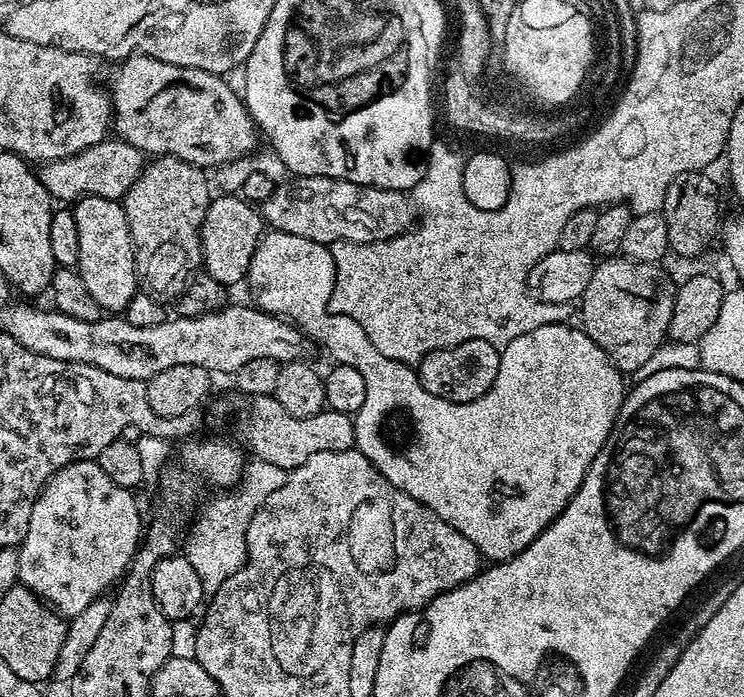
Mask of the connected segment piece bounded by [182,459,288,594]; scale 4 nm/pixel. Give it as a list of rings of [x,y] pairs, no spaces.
[[[253,459],[245,463],[240,481],[225,496],[216,496],[196,516],[192,524],[192,533],[187,536],[182,544],[183,555],[187,556],[190,566],[198,570],[198,578],[202,578],[202,586],[205,593],[216,591],[230,574],[234,574],[244,565],[244,559],[248,556],[246,550],[246,530],[250,526],[250,518],[286,482],[288,472],[282,466],[270,466],[270,462],[262,462]]]

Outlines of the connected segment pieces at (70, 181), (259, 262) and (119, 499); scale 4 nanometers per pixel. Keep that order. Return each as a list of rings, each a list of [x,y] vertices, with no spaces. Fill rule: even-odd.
[[[106,138],[78,155],[43,163],[38,170],[40,181],[55,201],[74,202],[83,196],[106,197],[108,200],[123,199],[130,186],[141,174],[146,163],[145,153],[119,138]]]
[[[273,230],[265,231],[264,235],[261,236],[258,246],[254,250],[254,258],[250,258],[246,277],[248,292],[252,295],[251,303],[255,307],[261,308],[264,312],[271,312],[273,316],[279,316],[299,326],[306,333],[309,341],[316,343],[317,340],[333,356],[333,361],[336,364],[354,366],[354,370],[358,370],[362,374],[362,378],[366,378],[366,398],[362,402],[362,410],[354,413],[356,425],[354,447],[367,460],[372,461],[372,465],[382,474],[382,478],[386,478],[386,482],[394,485],[399,492],[410,494],[410,498],[422,502],[422,506],[434,510],[434,514],[438,514],[438,518],[442,518],[442,522],[454,526],[454,530],[458,530],[458,534],[466,534],[466,538],[470,538],[470,542],[474,542],[474,546],[480,551],[481,557],[485,561],[509,560],[517,556],[522,550],[526,550],[526,546],[530,546],[530,542],[534,542],[534,538],[538,538],[538,534],[542,534],[542,530],[546,530],[546,526],[550,526],[554,522],[554,518],[558,518],[558,514],[562,514],[562,510],[568,505],[570,498],[574,498],[578,486],[582,486],[594,458],[604,448],[606,438],[616,425],[620,407],[624,404],[625,377],[609,360],[607,354],[587,336],[582,327],[571,328],[568,324],[545,322],[542,326],[538,326],[538,330],[530,330],[530,334],[522,334],[522,338],[514,338],[514,342],[504,345],[500,354],[498,378],[494,378],[494,386],[490,386],[490,390],[486,394],[482,394],[482,398],[461,404],[451,404],[446,398],[438,398],[424,389],[415,367],[386,358],[386,354],[378,351],[374,347],[374,342],[370,342],[370,338],[366,338],[366,330],[362,330],[362,326],[358,326],[358,322],[345,316],[334,316],[329,313],[328,303],[330,302],[330,294],[334,290],[335,281],[336,267],[329,245],[319,244],[310,238]]]
[[[76,460],[56,472],[34,502],[26,538],[18,546],[20,584],[65,618],[82,614],[90,602],[101,599],[107,593],[104,591],[108,587],[111,589],[119,585],[142,543],[140,508],[132,496],[135,496],[133,489],[110,482],[110,477],[95,460]]]

